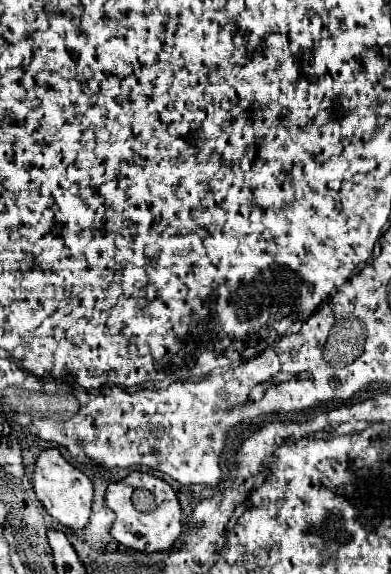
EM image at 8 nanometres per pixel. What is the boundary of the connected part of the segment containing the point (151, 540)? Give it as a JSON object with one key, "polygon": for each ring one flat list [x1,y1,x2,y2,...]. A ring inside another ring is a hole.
{"polygon":[[135,471,131,475,127,475,125,479,121,479,119,483,111,483,109,489,107,489,107,495,105,495,105,501,107,501,107,507,111,507,117,515,113,527,111,527,111,535,125,547,129,549,137,549,137,551,147,551,147,553,159,553,159,551,169,551,173,549,175,541,179,539,181,531,183,531,183,525,181,525,181,503,179,503,179,509,173,509,173,511,165,511,161,505,157,505,157,509,153,513,139,513,133,503,131,503,131,495,137,487,143,487,143,489,157,489,157,495,165,495,167,491,167,483,151,473,143,473,143,471]]}

